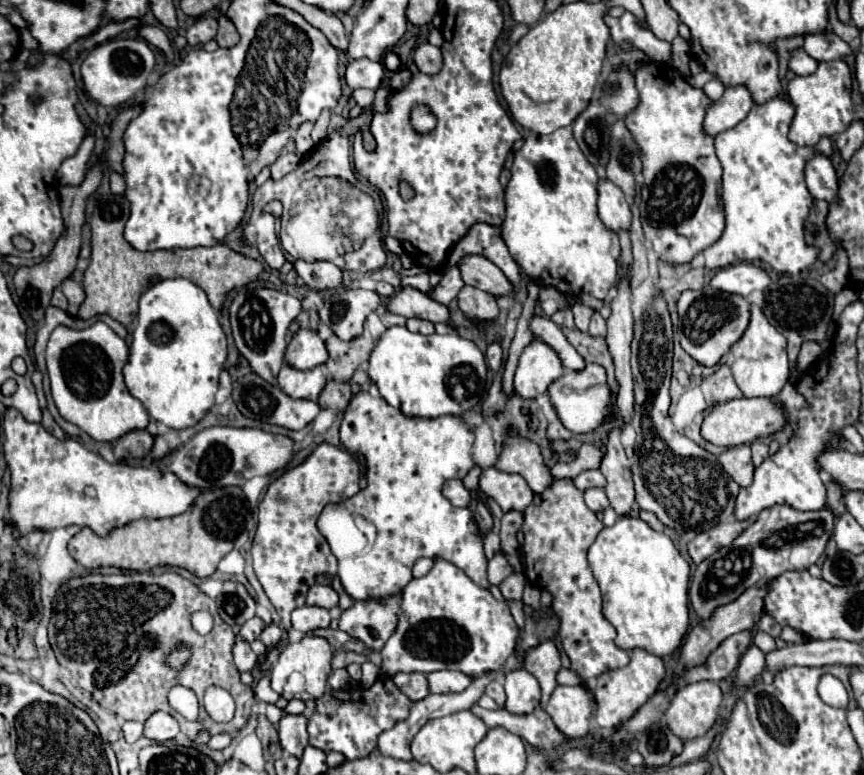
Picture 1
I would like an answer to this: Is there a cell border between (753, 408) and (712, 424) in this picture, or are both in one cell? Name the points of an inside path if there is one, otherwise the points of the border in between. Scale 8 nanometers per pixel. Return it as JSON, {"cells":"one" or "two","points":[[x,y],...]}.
{"cells":"one","points":[[732,420]]}

